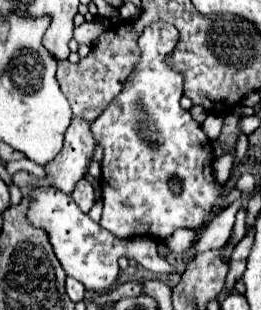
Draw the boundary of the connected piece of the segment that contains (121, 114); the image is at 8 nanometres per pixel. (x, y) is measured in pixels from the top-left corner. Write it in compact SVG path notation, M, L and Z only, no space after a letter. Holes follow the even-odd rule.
M157 21L144 28L142 34L138 40L138 46L141 50L141 58L136 64L136 68L132 70L132 74L128 76L122 92L112 100L112 104L100 114L100 118L92 124L92 134L96 138L96 142L104 148L104 158L102 158L102 178L100 178L100 186L102 186L102 202L104 202L104 212L102 212L102 220L100 220L100 226L108 232L112 232L114 236L118 238L136 238L136 236L148 236L148 238L154 238L154 240L164 240L168 236L172 236L174 230L178 228L194 228L194 230L202 230L206 226L208 220L212 220L214 212L216 212L216 202L220 200L222 196L222 186L214 184L212 180L212 146L208 144L208 138L206 134L202 132L202 126L190 116L190 112L182 110L180 108L180 98L182 98L182 76L180 72L176 72L174 68L170 68L165 62L166 56L172 53L177 42L179 40L179 32L172 24ZM168 176L180 176L182 178L182 192L176 196L170 192L170 186L168 186Z

